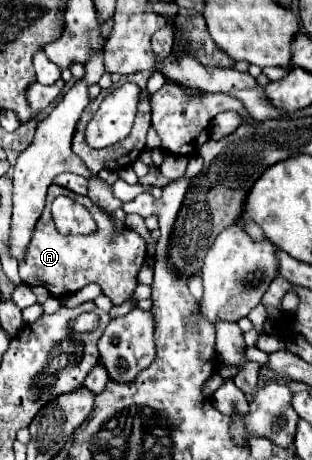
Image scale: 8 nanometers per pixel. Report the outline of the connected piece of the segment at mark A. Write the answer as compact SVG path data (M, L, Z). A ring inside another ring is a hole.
M50 184L46 196L46 206L42 216L38 218L34 232L32 232L32 240L28 244L28 252L26 258L20 262L20 278L24 284L28 286L46 286L50 290L52 296L60 298L60 296L68 296L74 294L76 290L84 288L86 284L98 284L102 288L102 292L114 302L114 304L122 304L126 298L132 296L132 292L138 286L136 274L142 268L144 256L146 256L146 242L140 234L136 234L134 230L124 230L116 242L110 242L108 236L112 232L112 224L108 218L108 212L104 212L100 206L96 206L88 196L80 196L74 194L72 190L58 186L58 184ZM56 196L70 196L72 200L84 204L98 230L94 234L86 234L86 236L64 236L54 228L54 220L51 215L52 200Z

